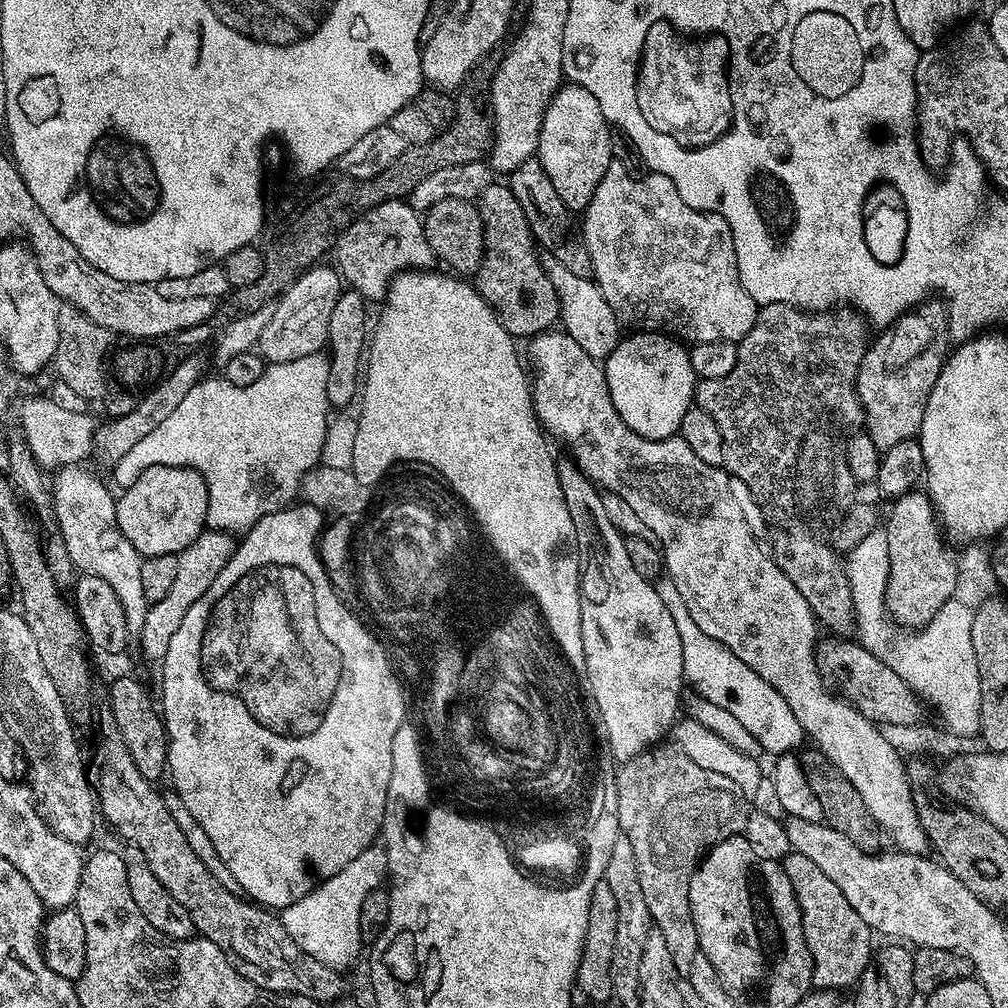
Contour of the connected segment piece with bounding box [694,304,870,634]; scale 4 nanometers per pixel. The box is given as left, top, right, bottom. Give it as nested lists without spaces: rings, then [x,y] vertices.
[[[765,304],[757,311],[754,326],[736,344],[738,350],[738,362],[734,362],[734,370],[726,374],[726,378],[710,378],[709,380],[700,380],[696,385],[696,394],[694,397],[695,407],[706,410],[710,418],[718,425],[718,434],[722,434],[722,454],[724,455],[723,467],[732,476],[736,476],[750,490],[752,499],[760,508],[763,527],[768,528],[772,535],[772,548],[770,544],[770,555],[776,561],[777,566],[798,586],[802,598],[812,608],[817,621],[829,628],[832,634],[848,634],[853,631],[854,617],[852,614],[852,595],[850,594],[850,582],[848,581],[848,570],[846,560],[843,555],[839,556],[830,545],[824,540],[819,540],[814,533],[808,529],[808,524],[804,521],[804,515],[807,512],[815,510],[819,504],[824,504],[827,500],[844,500],[854,489],[854,481],[850,474],[850,466],[846,462],[844,453],[844,442],[846,434],[859,429],[864,424],[864,408],[860,404],[860,399],[856,393],[856,375],[858,366],[862,362],[864,352],[868,349],[870,343],[870,325],[861,313],[848,306],[840,306],[835,310],[825,314],[820,310],[801,310],[794,307],[793,304]]]

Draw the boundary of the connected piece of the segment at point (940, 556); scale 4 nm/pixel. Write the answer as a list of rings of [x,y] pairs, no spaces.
[[[927,491],[907,492],[905,496],[891,501],[890,508],[892,508],[892,513],[889,514],[888,524],[886,523],[884,528],[888,543],[888,581],[884,591],[884,604],[888,608],[889,616],[901,629],[919,630],[932,621],[934,614],[942,610],[946,601],[953,599],[957,557],[953,554],[951,556],[944,549],[946,536]]]

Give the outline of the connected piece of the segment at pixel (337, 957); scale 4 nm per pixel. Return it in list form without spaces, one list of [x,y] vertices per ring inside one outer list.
[[[383,843],[371,844],[354,862],[342,866],[338,874],[329,880],[322,880],[315,888],[311,888],[298,902],[279,913],[284,923],[286,934],[305,952],[307,956],[318,958],[318,962],[328,965],[329,968],[344,970],[347,964],[356,960],[360,952],[360,915],[362,902],[366,902],[366,894],[385,883],[388,875],[388,850]]]

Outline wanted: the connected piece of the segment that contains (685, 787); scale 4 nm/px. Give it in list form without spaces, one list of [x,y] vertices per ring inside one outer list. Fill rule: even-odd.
[[[653,746],[646,752],[639,752],[634,759],[623,761],[619,765],[620,773],[616,776],[614,790],[618,794],[620,831],[634,850],[638,882],[642,882],[642,894],[655,931],[662,934],[666,950],[670,950],[670,958],[674,958],[674,966],[687,974],[694,963],[694,954],[700,952],[698,930],[694,930],[694,918],[690,914],[690,878],[709,848],[743,833],[750,805],[738,782],[730,782],[730,778],[714,774],[714,770],[702,770],[702,766],[690,762],[680,748],[664,747]]]

